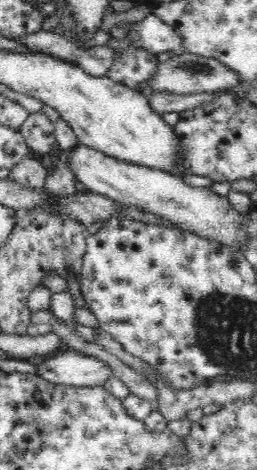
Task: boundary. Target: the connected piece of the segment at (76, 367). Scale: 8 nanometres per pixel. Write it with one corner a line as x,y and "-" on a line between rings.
63,350
37,365
36,373
49,382
65,386
97,386
111,376
105,363
75,351

